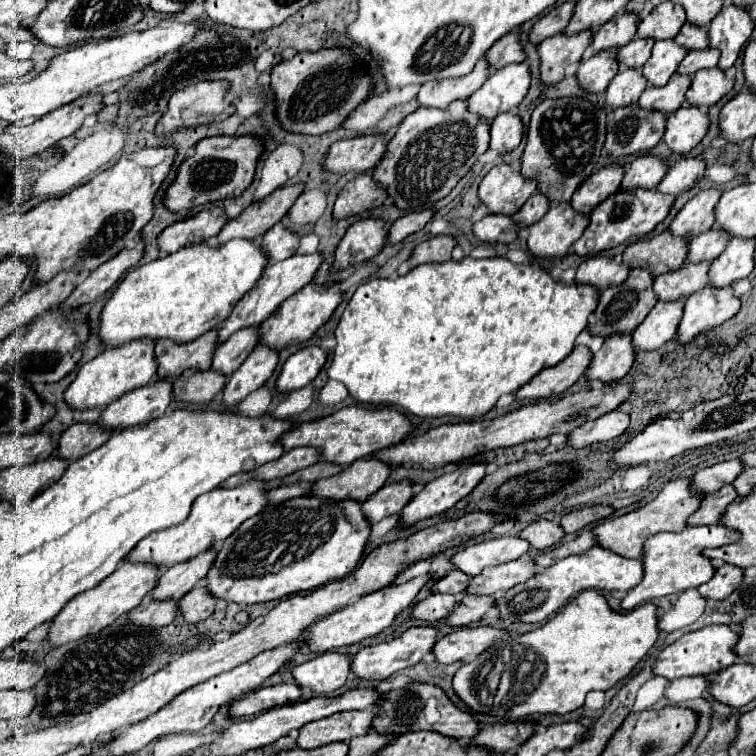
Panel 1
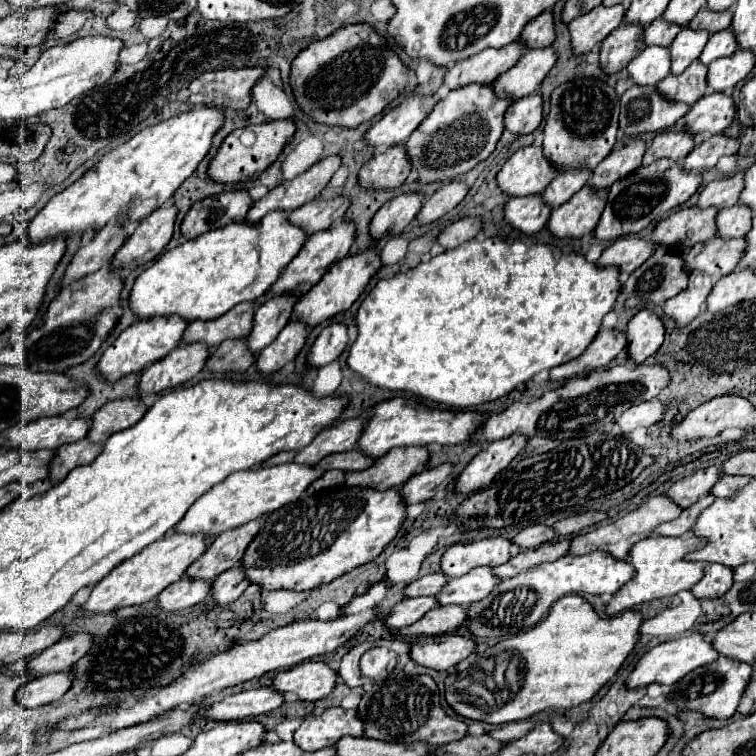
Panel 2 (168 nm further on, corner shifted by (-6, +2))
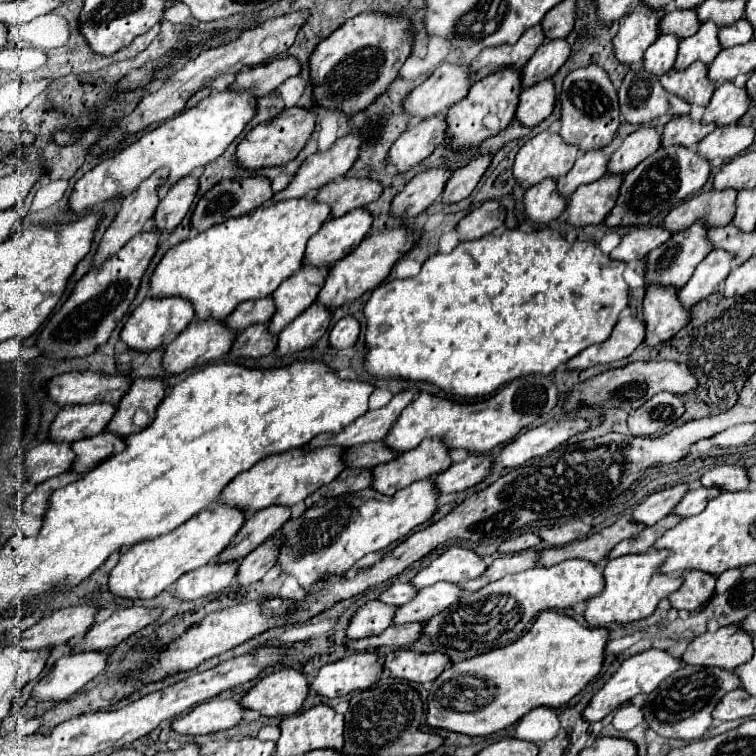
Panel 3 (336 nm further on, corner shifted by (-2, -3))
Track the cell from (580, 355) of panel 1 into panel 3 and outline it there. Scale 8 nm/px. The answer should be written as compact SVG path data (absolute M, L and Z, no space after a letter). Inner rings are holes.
M628 315L620 319L620 323L616 323L616 331L612 331L612 335L604 343L600 343L600 347L588 347L584 355L576 355L576 359L570 359L568 365L570 369L588 369L598 363L620 361L632 355L632 351L640 343L644 343L644 337L646 323L640 317Z

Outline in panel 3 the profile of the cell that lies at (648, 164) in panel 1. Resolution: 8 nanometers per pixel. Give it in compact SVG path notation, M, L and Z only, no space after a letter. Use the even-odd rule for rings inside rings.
M676 115L664 127L662 145L664 147L670 147L670 145L694 147L714 129L716 129L716 123L702 123L702 121L694 121L690 115Z

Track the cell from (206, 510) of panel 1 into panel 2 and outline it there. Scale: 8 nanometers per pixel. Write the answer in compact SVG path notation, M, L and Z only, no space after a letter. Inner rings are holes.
M280 464L272 468L262 470L246 470L246 472L234 472L230 474L220 486L214 486L188 510L188 514L172 528L176 534L202 534L206 538L216 538L218 534L244 526L272 510L278 510L286 506L288 502L294 502L300 498L300 494L322 476L322 470L316 470L312 466L298 466L298 464Z

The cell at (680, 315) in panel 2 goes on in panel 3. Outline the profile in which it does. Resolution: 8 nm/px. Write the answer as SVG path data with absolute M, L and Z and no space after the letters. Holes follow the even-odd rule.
M724 249L712 251L696 267L692 279L680 289L678 299L684 303L684 307L694 307L700 299L716 291L716 287L728 277L732 265L734 265L734 255L730 251L724 251Z

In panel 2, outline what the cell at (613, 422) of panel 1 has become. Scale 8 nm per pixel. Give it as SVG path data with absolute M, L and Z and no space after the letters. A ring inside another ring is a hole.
M650 400L650 402L628 408L616 420L616 424L620 426L620 430L624 434L628 434L628 432L632 432L634 428L640 428L640 426L644 426L644 428L652 426L656 420L662 420L662 416L664 416L664 406L658 406L658 400Z

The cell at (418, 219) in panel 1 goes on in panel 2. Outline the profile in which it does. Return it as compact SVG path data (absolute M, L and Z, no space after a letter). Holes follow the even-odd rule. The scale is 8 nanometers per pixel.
M450 182L450 184L442 186L434 196L430 196L426 200L426 204L422 206L422 210L416 216L416 222L420 226L424 226L424 224L430 224L430 222L442 218L446 212L450 212L454 206L458 206L462 202L466 192L468 192L468 186L464 186L460 182Z

